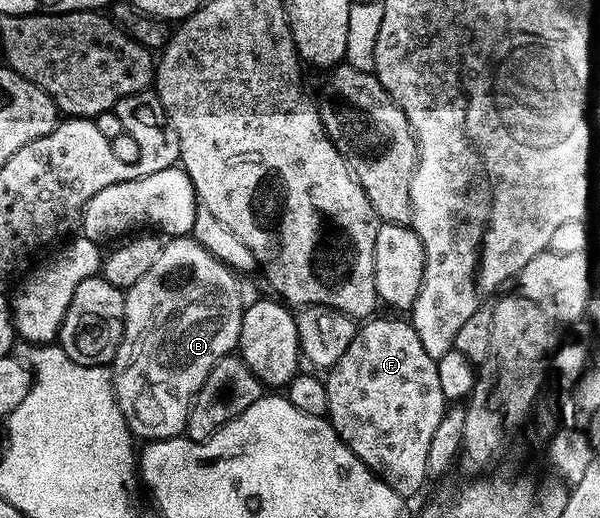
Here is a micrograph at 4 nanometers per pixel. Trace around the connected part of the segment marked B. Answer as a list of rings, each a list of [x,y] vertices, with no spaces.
[[[193,236],[171,237],[163,244],[160,259],[156,259],[156,263],[152,263],[152,267],[148,267],[148,271],[144,271],[144,275],[140,275],[140,279],[136,279],[136,283],[125,290],[125,294],[126,326],[122,332],[122,342],[112,362],[114,394],[118,400],[120,411],[135,438],[146,437],[142,439],[151,442],[183,436],[186,432],[186,420],[190,414],[190,405],[194,401],[195,395],[200,391],[204,379],[208,379],[212,367],[216,367],[216,363],[220,363],[220,359],[231,356],[238,348],[238,336],[240,335],[240,323],[244,308],[239,274],[222,262],[220,258],[214,257],[200,242],[194,240]]]

